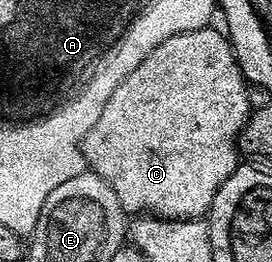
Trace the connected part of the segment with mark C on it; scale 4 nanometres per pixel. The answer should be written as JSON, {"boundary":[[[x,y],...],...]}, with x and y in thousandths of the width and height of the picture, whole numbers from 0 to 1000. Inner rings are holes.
{"boundary":[[[768,99],[743,115],[699,115],[684,130],[640,130],[640,145],[610,145],[610,160],[577,176],[482,282],[463,282],[463,313],[449,313],[449,328],[434,328],[434,344],[404,359],[404,389],[375,405],[375,439],[364,443],[360,466],[346,466],[346,481],[331,481],[309,531],[301,576],[313,630],[353,656],[360,679],[386,687],[404,725],[419,725],[419,740],[434,740],[434,771],[456,790],[460,813],[555,817],[596,824],[607,840],[713,840],[746,828],[787,771],[787,740],[801,740],[816,695],[831,695],[831,679],[846,679],[846,664],[875,634],[882,500],[919,439],[912,347],[919,324],[897,302],[897,279],[853,202],[853,160],[827,126]]]}

